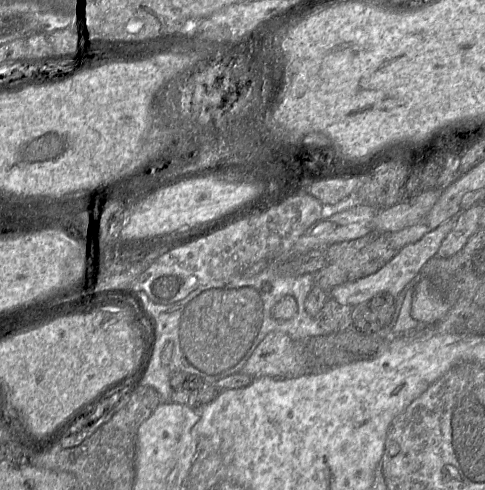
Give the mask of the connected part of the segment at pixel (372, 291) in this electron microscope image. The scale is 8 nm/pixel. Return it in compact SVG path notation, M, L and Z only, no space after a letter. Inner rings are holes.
M452 216L451 218L452 220L446 221L434 230L426 233L418 241L410 243L397 251L395 256L377 272L333 287L330 291L327 291L329 298L352 307L368 305L379 294L390 294L393 298L397 298L419 276L423 266L436 255L443 239L455 225L457 216Z

